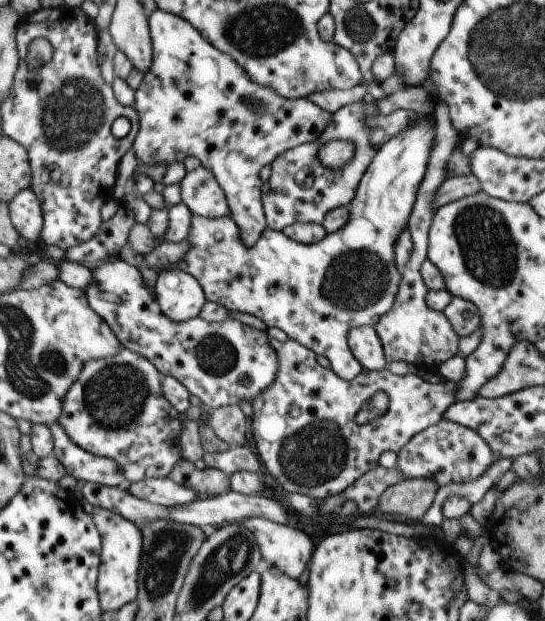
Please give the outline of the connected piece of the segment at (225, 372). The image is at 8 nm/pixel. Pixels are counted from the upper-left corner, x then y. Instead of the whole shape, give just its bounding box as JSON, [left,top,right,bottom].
[85,258,279,409]

